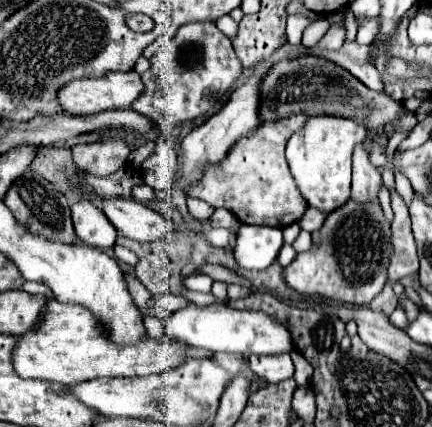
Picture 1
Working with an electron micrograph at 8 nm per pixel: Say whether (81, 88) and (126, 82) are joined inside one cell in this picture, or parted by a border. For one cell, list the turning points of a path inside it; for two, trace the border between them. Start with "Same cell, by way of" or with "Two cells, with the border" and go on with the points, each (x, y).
Same cell, by way of (103, 85)

